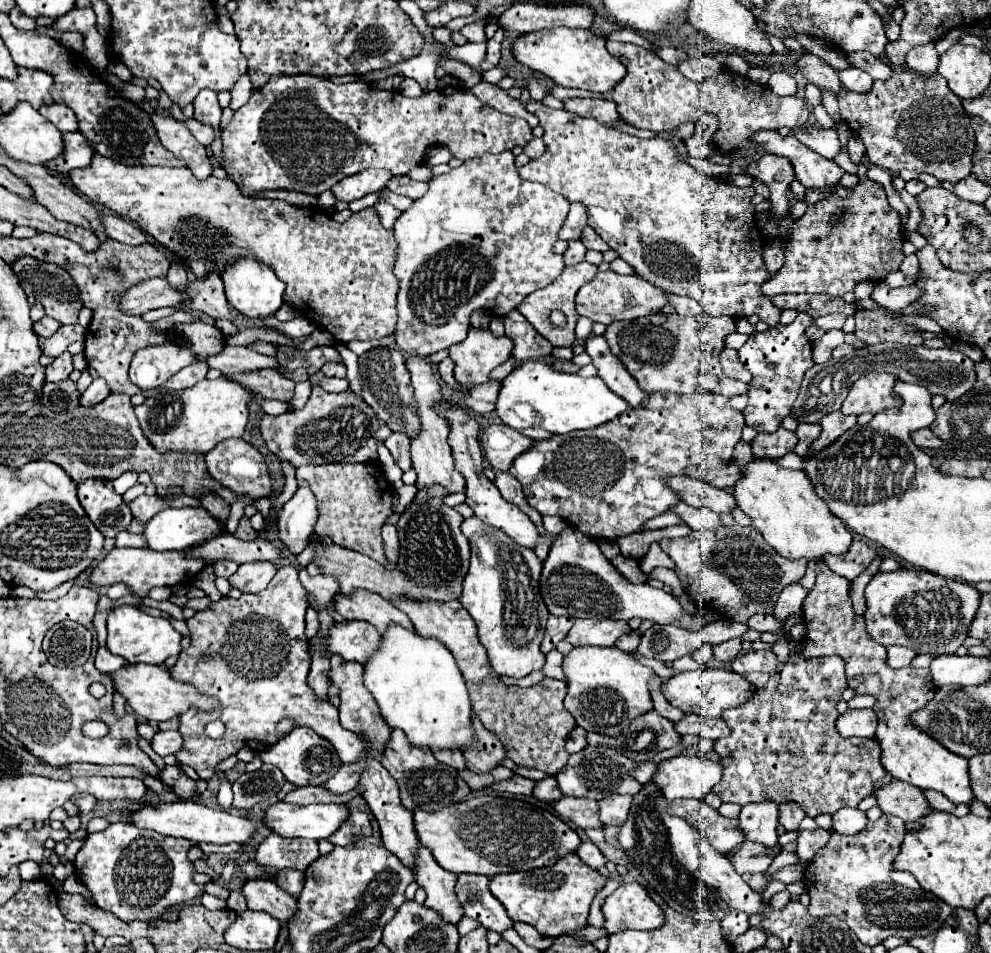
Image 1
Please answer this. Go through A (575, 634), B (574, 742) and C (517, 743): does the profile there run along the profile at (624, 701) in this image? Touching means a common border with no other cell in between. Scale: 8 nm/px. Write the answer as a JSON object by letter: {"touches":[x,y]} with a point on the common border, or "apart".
{"A":{"touches":[595,645]},"B":{"touches":[582,727]},"C":{"touches":[565,706]}}

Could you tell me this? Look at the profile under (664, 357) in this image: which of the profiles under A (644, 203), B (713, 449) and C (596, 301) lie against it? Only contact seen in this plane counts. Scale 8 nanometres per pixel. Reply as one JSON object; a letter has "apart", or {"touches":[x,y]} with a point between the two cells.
{"A":{"touches":[719,315]},"B":{"touches":[691,394]},"C":{"touches":[634,319]}}

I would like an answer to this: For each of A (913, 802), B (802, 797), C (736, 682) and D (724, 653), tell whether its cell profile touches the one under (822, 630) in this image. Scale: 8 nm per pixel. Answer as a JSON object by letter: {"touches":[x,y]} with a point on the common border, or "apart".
{"A":{"touches":[909,783]},"B":{"touches":[828,654]},"C":"apart","D":"apart"}

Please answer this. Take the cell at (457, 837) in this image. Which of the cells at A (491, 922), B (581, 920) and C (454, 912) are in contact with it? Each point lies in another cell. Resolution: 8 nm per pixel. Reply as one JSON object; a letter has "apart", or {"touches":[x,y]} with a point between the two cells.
{"A":{"touches":[474,873]},"B":{"touches":[533,869]},"C":{"touches":[436,859]}}

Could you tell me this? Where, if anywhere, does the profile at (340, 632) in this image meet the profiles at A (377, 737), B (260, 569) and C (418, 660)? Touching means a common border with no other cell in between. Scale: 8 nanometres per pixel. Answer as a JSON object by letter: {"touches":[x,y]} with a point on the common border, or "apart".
{"A":{"touches":[346,659]},"B":"apart","C":{"touches":[375,652]}}

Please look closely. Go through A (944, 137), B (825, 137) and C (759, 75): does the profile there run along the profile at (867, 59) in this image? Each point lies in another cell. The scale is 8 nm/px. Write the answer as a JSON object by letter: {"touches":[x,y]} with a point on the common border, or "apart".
{"A":{"touches":[887,78]},"B":"apart","C":"apart"}

